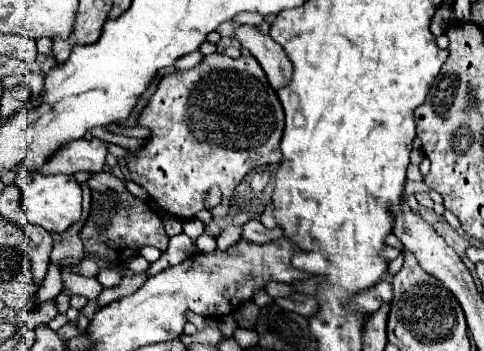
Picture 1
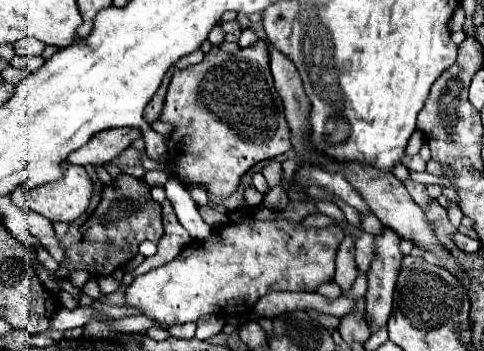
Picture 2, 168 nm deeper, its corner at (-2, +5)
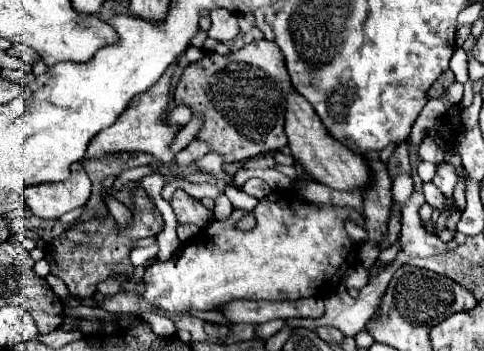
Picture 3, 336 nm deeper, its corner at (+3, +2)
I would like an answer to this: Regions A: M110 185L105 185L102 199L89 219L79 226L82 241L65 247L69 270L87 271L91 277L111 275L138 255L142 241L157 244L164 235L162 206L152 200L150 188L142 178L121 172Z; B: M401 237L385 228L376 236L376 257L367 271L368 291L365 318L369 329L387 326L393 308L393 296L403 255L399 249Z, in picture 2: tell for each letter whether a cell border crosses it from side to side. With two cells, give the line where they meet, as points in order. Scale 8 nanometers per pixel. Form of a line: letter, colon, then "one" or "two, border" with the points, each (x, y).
A: one
B: one

